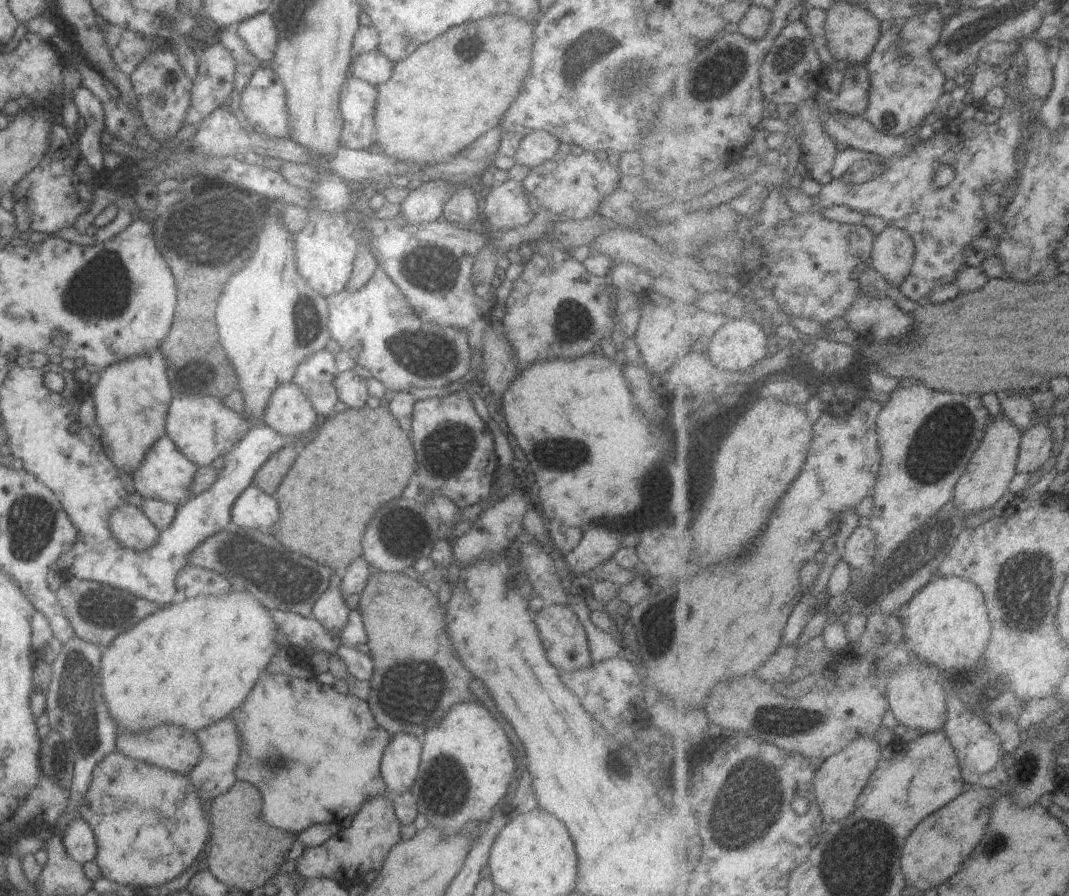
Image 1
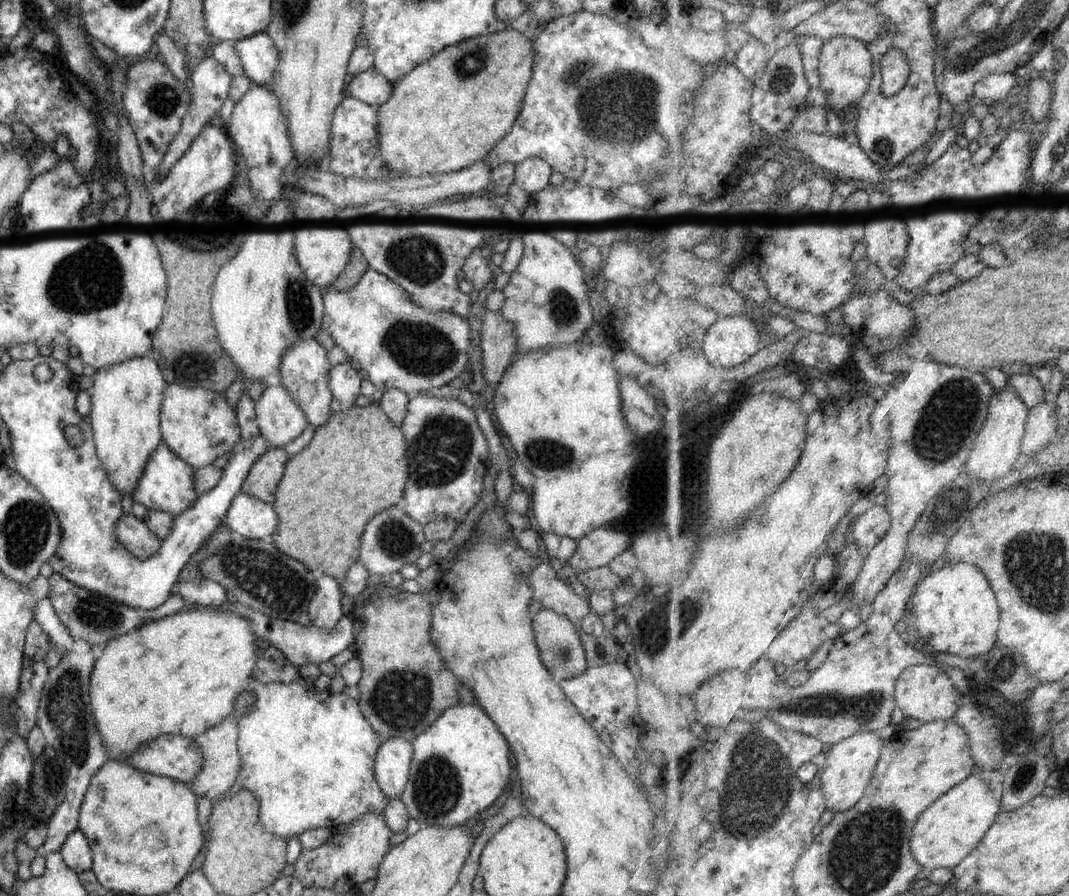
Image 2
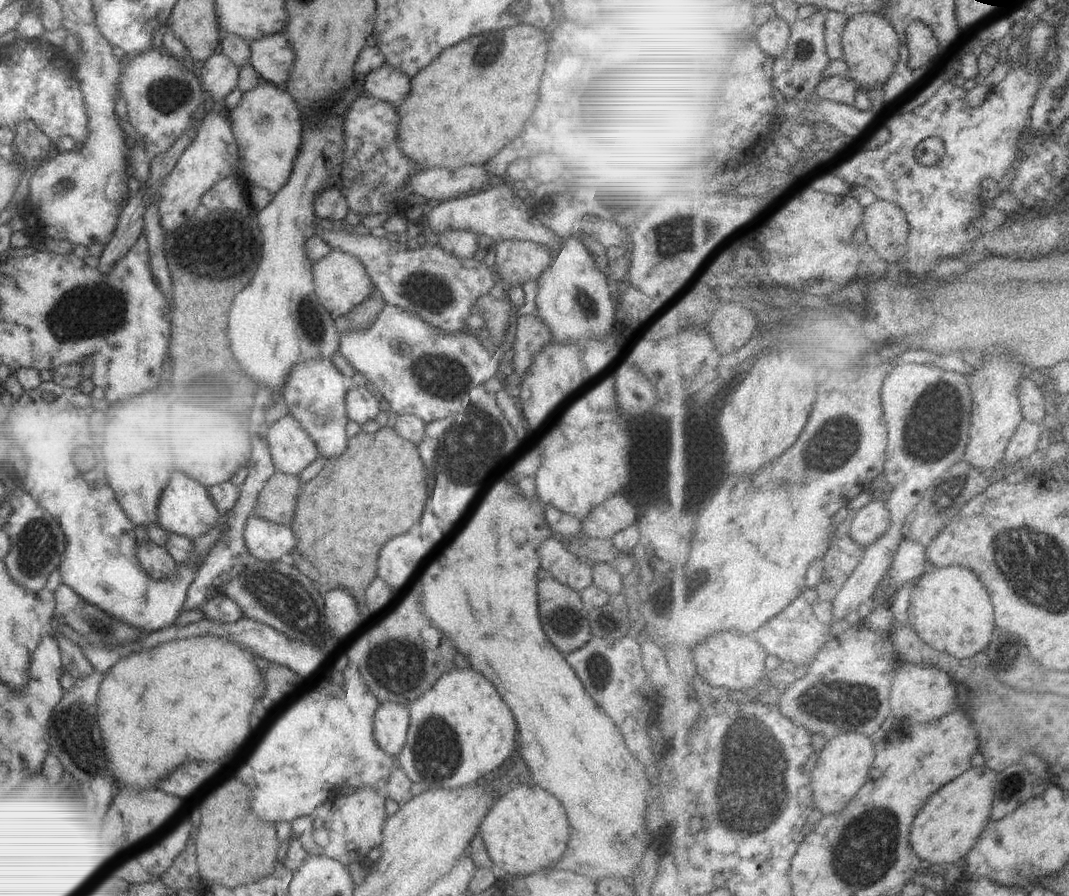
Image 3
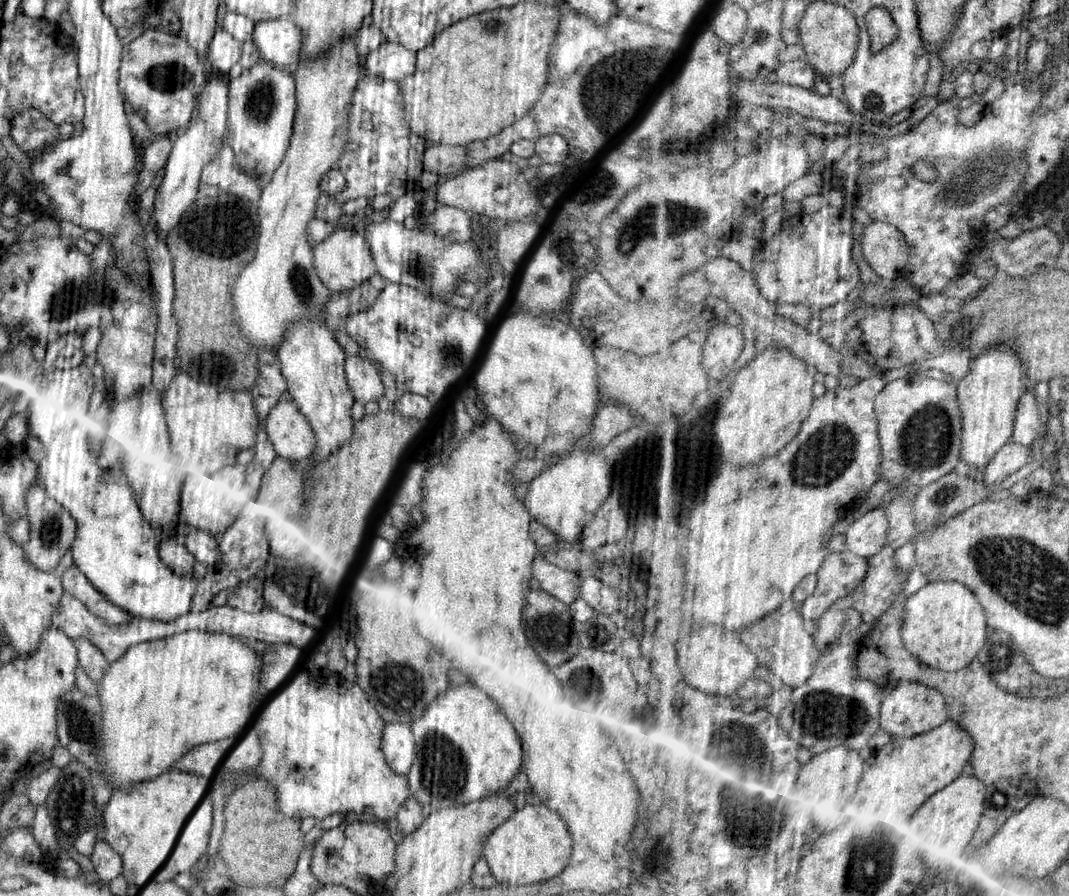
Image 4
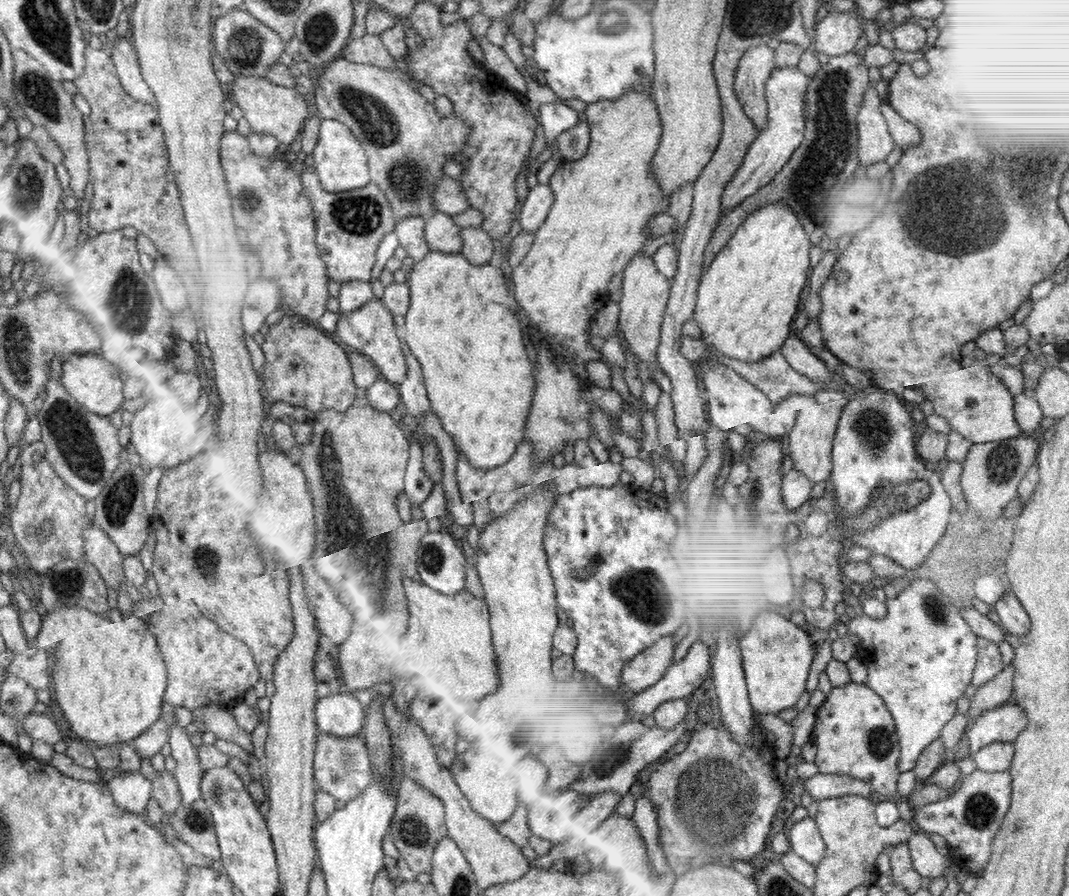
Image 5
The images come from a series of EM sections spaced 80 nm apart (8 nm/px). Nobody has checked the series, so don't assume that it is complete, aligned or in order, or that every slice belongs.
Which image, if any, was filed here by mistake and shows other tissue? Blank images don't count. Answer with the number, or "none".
5

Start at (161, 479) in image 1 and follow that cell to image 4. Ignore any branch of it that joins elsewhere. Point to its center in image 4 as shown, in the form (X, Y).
(209, 502)

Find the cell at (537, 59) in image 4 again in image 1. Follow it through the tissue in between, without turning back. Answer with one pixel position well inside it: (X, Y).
(449, 91)

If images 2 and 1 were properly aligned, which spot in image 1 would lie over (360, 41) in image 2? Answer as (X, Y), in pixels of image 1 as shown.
(367, 21)

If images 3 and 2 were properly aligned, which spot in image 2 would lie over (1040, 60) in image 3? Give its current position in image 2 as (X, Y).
(1042, 119)

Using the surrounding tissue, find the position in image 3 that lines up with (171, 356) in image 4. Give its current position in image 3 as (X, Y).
(173, 375)

